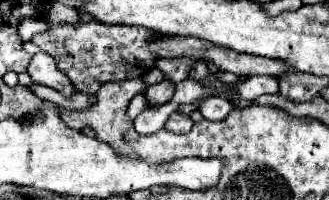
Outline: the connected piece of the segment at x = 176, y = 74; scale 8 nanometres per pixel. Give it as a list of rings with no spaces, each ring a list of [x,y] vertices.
[[[178,56],[178,58],[158,58],[156,68],[160,72],[164,72],[164,78],[172,80],[172,82],[180,82],[184,78],[188,78],[190,68],[194,66],[194,58],[190,60],[188,56]]]

